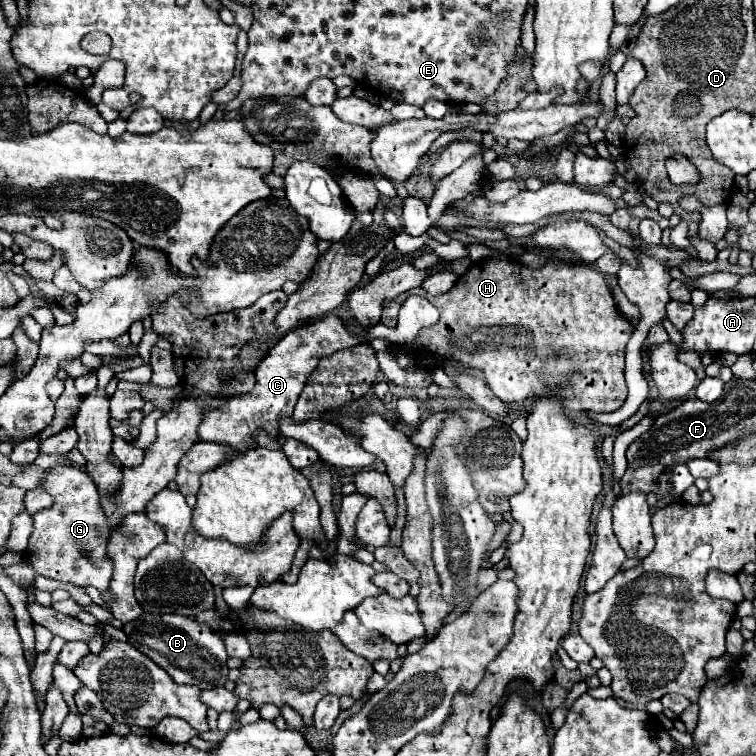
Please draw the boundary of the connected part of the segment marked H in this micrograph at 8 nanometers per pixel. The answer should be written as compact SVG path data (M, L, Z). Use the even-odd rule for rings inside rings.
M504 254L492 256L474 262L446 294L430 296L422 288L412 288L402 292L392 302L382 302L380 322L394 328L400 304L410 294L428 298L440 310L440 320L430 328L422 328L416 336L420 356L416 356L416 350L404 344L392 344L392 354L410 354L416 368L420 366L426 372L432 372L442 360L452 356L462 366L482 370L490 390L506 404L516 404L526 398L532 400L536 394L544 394L544 386L552 386L552 390L560 388L564 394L564 406L568 406L570 412L614 412L624 404L628 394L624 382L624 346L634 328L616 310L612 290L604 274L596 268L582 262L562 262L550 258L542 268L532 270L516 260L510 262L510 258Z

